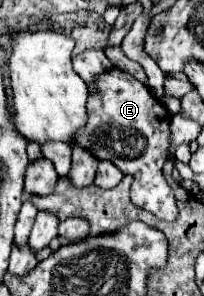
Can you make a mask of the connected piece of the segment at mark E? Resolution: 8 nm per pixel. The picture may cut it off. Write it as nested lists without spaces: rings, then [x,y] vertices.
[[[116,67],[100,75],[98,95],[88,97],[88,123],[76,133],[74,143],[90,149],[98,159],[112,161],[122,173],[134,175],[132,201],[154,213],[158,219],[176,219],[174,192],[162,175],[170,147],[172,113],[152,91],[126,71]]]

